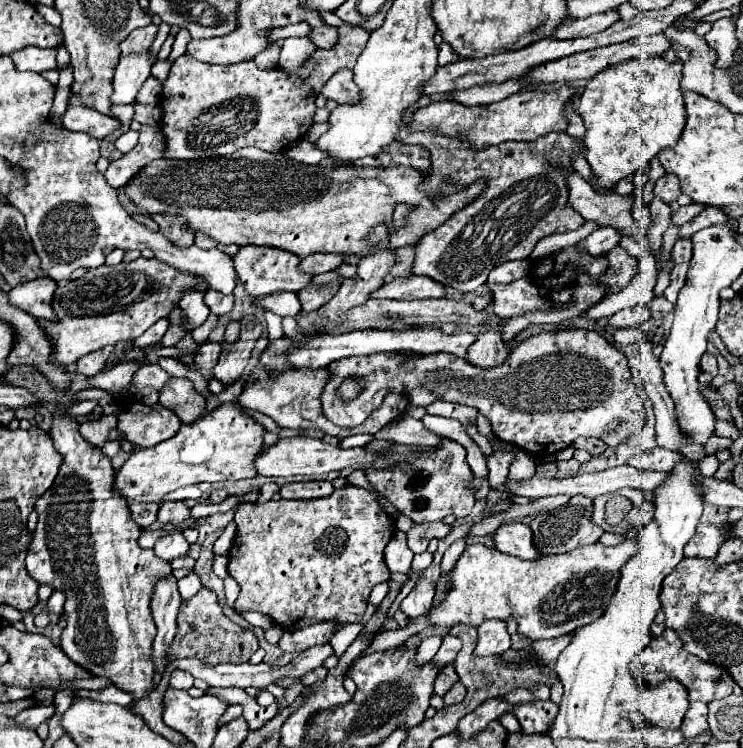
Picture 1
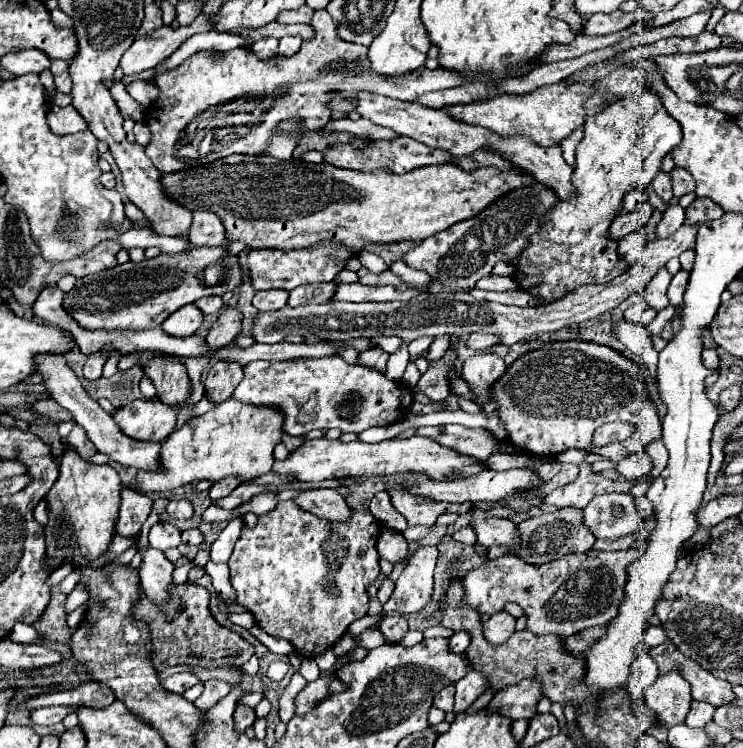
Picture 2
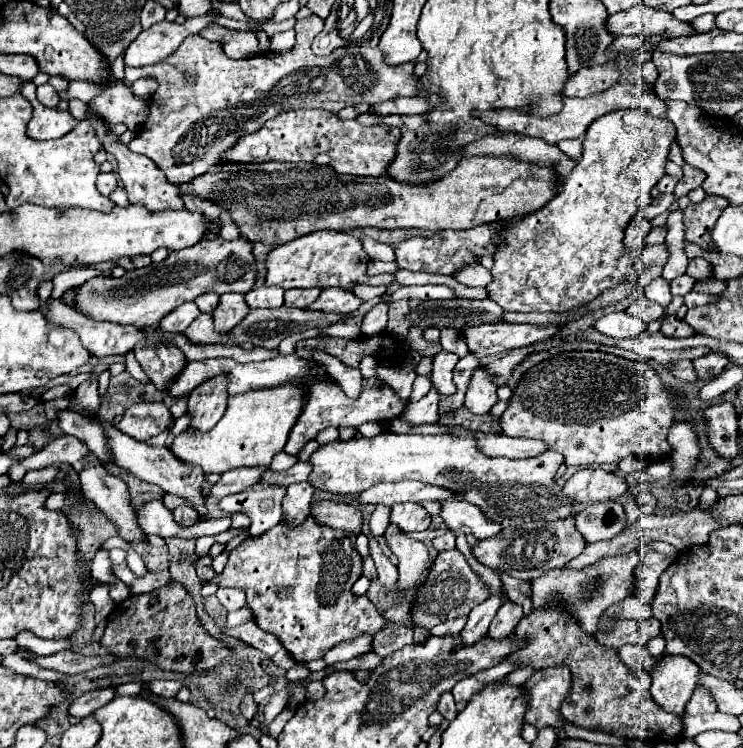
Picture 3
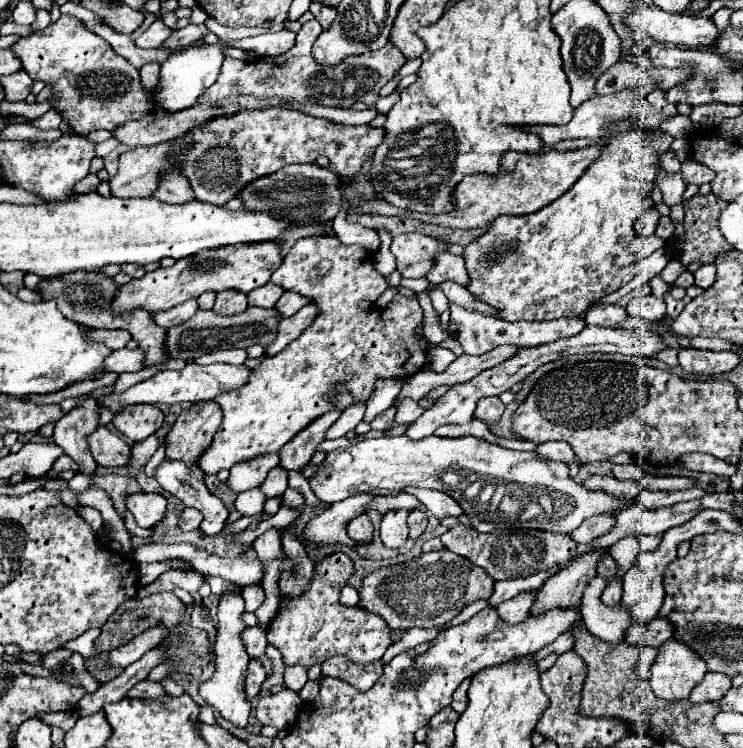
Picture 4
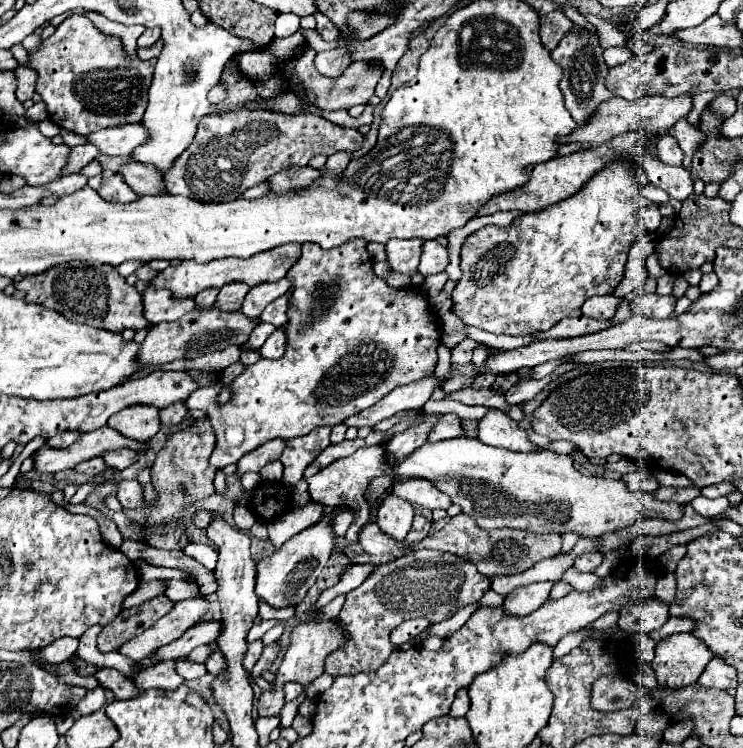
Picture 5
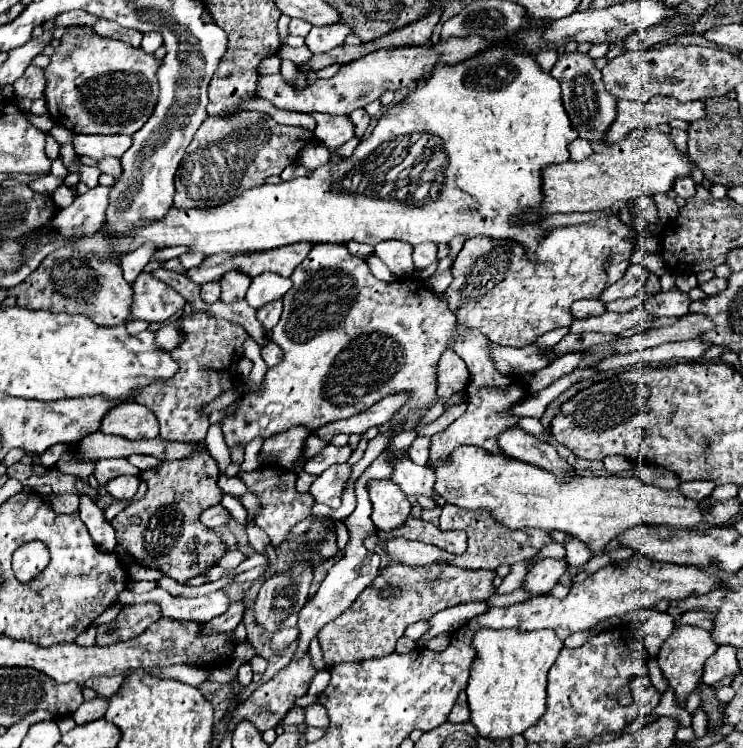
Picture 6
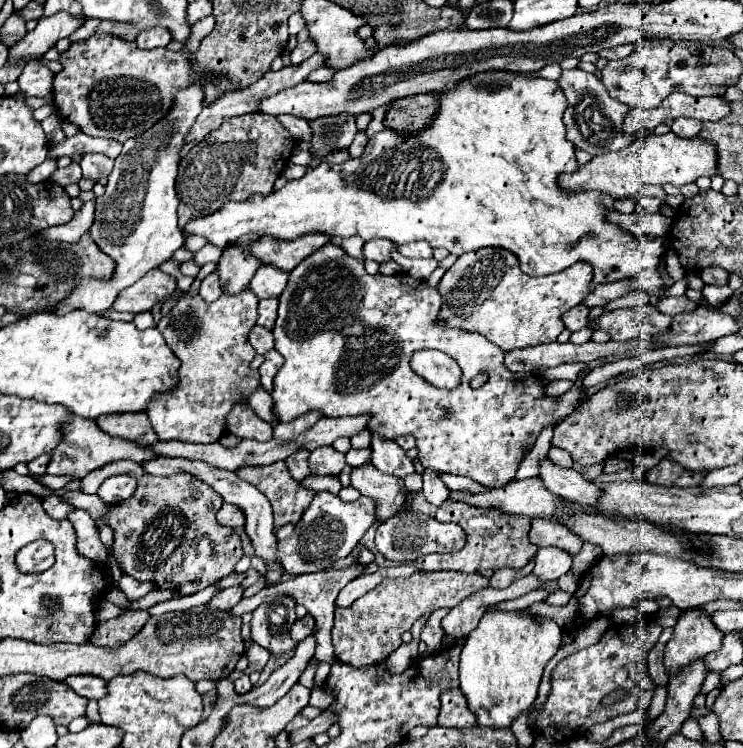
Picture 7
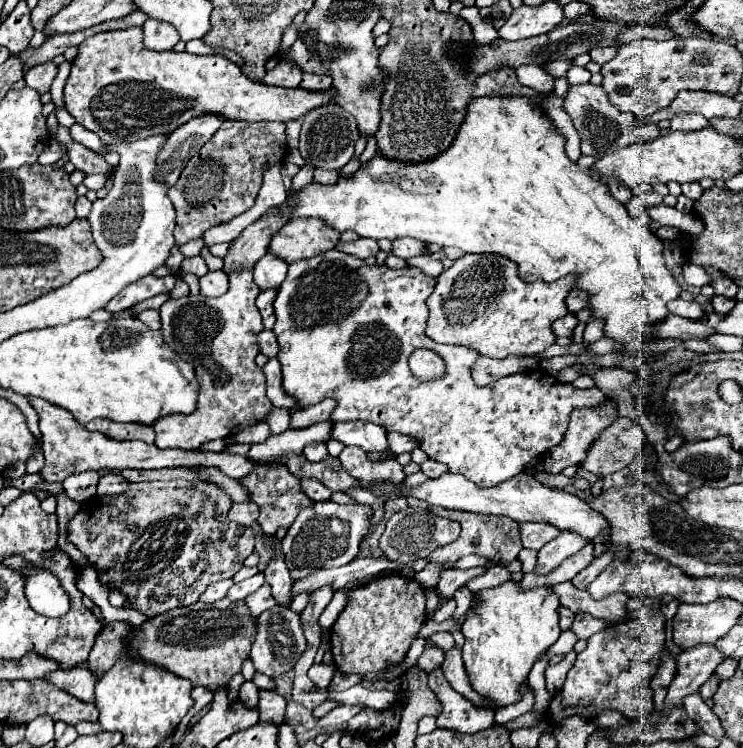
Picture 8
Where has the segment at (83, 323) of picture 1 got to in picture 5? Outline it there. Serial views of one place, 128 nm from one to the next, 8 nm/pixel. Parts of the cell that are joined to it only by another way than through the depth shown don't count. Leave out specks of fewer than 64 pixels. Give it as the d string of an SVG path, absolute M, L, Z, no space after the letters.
M284 244L280 248L260 252L260 256L252 256L248 260L228 258L228 260L212 260L208 264L186 260L178 266L168 266L164 272L158 274L156 280L152 280L152 284L172 290L172 294L178 298L192 298L206 288L222 288L228 282L246 282L248 286L256 286L262 282L276 282L286 276L286 272L296 264L298 258L300 258L300 244Z

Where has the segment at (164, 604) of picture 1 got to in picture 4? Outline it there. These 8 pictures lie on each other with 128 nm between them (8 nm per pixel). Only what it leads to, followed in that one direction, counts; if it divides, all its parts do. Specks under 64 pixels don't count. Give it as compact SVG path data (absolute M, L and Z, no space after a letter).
M86 398L80 402L74 410L68 412L68 416L60 418L54 426L54 442L64 448L64 452L82 466L84 476L94 478L96 462L92 460L92 454L88 450L86 438L98 428L98 412L96 412L96 400Z

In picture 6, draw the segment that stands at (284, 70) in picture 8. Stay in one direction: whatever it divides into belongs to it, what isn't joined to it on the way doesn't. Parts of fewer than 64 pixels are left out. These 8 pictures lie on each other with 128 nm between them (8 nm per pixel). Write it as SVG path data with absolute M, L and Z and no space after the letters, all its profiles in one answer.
M334 24L332 28L320 28L320 26L314 26L310 30L310 34L306 36L306 46L310 52L326 52L326 50L332 50L336 46L340 46L346 36L352 34L352 28L348 24Z

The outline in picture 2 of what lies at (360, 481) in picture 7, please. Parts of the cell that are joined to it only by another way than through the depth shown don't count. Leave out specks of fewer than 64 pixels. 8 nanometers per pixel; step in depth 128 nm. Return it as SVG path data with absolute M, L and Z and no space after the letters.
M418 546L406 558L406 566L396 580L396 588L388 602L386 610L396 610L400 614L418 612L430 602L432 596L432 574L436 567L439 551L436 546Z

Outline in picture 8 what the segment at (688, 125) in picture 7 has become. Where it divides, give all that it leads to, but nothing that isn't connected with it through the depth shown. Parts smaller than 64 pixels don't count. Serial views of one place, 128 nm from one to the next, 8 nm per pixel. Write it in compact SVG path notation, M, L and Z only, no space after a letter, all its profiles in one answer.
M680 114L672 118L670 130L682 130L682 132L692 132L692 130L704 130L708 128L708 120L700 114Z

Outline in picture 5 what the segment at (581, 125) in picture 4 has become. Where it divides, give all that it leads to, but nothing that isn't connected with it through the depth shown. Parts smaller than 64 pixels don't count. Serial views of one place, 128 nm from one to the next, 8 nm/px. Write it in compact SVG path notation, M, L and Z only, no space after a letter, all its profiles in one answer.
M648 96L642 100L624 100L624 98L612 98L604 104L600 104L600 112L592 116L592 120L584 128L576 128L572 136L562 136L558 142L588 142L592 146L600 146L608 140L612 140L618 134L630 132L630 130L648 130L648 132L666 132L672 128L680 118L686 118L692 110L692 96L680 96L680 98L664 98L664 96Z

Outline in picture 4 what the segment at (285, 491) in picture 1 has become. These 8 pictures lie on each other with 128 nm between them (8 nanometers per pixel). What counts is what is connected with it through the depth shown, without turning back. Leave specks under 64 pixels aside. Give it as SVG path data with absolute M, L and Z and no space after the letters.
M366 514L356 516L350 524L348 524L348 536L356 542L372 542L374 538L374 526L368 520Z

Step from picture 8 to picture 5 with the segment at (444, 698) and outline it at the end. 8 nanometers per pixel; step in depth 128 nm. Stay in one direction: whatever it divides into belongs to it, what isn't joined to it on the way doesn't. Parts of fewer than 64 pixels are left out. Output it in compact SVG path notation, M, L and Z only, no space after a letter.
M462 688L460 692L456 692L456 700L454 700L454 704L452 704L450 714L452 714L454 718L460 718L460 716L466 716L468 708L470 708L470 700L468 700L468 694L466 694L466 688Z

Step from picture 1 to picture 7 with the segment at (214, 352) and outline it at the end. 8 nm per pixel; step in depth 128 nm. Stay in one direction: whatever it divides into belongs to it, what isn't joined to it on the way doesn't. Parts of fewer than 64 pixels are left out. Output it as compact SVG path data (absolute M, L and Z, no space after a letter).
M248 234L224 248L218 262L218 274L224 292L242 292L244 288L248 288L254 272L260 268L262 262L248 252L248 246L256 242L256 238L260 238L260 234Z

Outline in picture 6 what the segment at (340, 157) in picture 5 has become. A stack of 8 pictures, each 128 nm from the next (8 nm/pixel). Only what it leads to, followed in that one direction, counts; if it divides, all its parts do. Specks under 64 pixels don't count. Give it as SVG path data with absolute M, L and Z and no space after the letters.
M314 112L310 114L314 116L314 120L318 122L316 126L316 138L322 140L328 150L330 150L331 161L338 162L340 158L336 153L336 148L342 146L344 142L348 142L352 138L352 122L348 120L348 116L332 116L325 113Z

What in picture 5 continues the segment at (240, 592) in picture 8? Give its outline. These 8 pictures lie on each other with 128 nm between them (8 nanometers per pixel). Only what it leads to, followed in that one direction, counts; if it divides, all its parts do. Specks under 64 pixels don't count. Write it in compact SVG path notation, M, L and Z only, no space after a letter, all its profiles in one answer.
M188 598L174 602L174 608L166 616L162 616L150 630L128 640L122 646L122 654L136 662L142 660L144 656L148 656L148 652L154 652L156 648L178 640L188 628L198 624L208 614L208 610L210 604L204 598Z

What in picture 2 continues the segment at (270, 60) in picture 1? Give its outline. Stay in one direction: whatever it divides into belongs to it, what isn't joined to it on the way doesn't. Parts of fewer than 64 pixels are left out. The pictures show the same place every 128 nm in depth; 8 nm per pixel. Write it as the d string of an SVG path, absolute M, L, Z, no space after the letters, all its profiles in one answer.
M266 38L266 40L260 40L252 46L252 50L256 52L256 56L260 56L262 60L268 60L272 56L278 54L278 40L276 38Z

